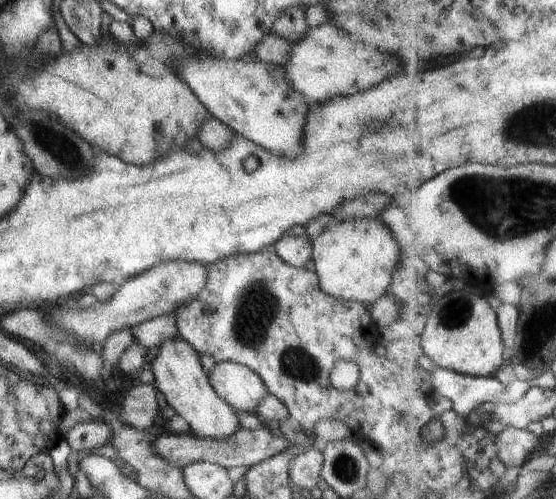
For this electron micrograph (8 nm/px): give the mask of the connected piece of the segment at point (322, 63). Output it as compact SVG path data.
M333 23L309 28L297 43L291 44L291 49L289 63L284 67L290 84L301 93L301 97L313 101L323 101L325 95L353 95L357 91L367 91L385 77L393 75L399 67L393 54L383 53L361 41L353 41Z

